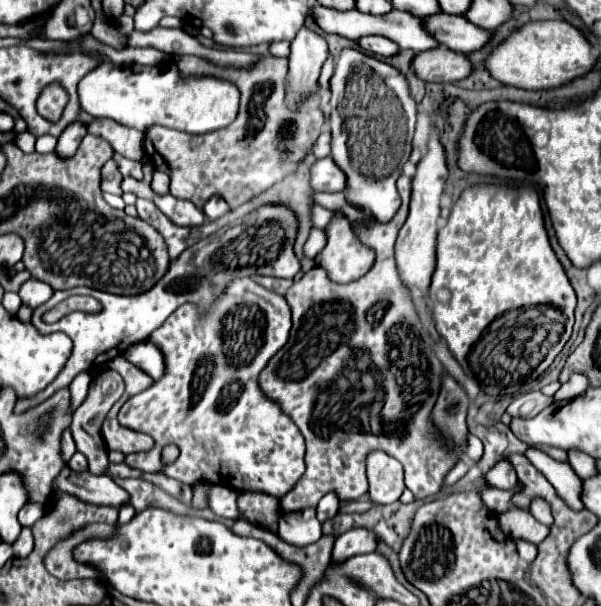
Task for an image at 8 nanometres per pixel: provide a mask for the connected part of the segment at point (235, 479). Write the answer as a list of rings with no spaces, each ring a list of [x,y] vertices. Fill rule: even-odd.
[[[251,277],[235,279],[229,283],[223,299],[215,305],[213,311],[207,313],[205,319],[201,319],[199,309],[191,305],[175,311],[167,323],[155,329],[149,337],[149,341],[153,341],[165,355],[165,377],[151,389],[131,397],[121,409],[121,425],[151,435],[155,439],[155,447],[151,451],[127,455],[125,463],[143,473],[157,473],[161,469],[167,473],[167,477],[173,477],[187,485],[207,481],[213,485],[225,485],[233,491],[255,489],[275,497],[283,497],[287,491],[291,491],[297,479],[305,473],[303,435],[291,423],[291,419],[283,415],[281,407],[259,387],[263,365],[287,343],[291,327],[291,307],[287,299],[257,285]],[[203,359],[211,361],[209,369],[203,365]],[[169,443],[175,443],[179,447],[179,457],[175,463],[163,465],[161,449]]]

